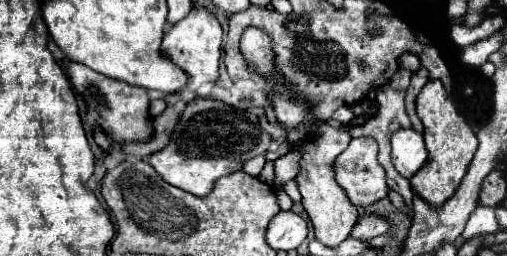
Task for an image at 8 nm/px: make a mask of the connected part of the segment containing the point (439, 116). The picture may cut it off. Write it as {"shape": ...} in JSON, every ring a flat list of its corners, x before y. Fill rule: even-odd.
{"shape":[[431,80,423,86,421,94,417,96,417,116,425,126,423,138,429,158,415,172,415,176,411,176,409,182,415,196,423,198,433,208,439,208,457,192,467,172,467,166,477,150,477,138,475,132,469,128,469,124,465,122,465,118,457,112,455,104,447,98,447,92,439,80]]}

